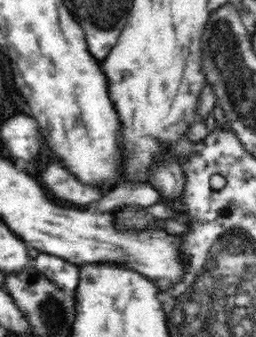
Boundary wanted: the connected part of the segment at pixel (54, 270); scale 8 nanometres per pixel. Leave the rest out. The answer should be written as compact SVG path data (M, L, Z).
M40 254L32 260L37 271L59 286L63 292L75 296L79 284L79 267L55 255Z

